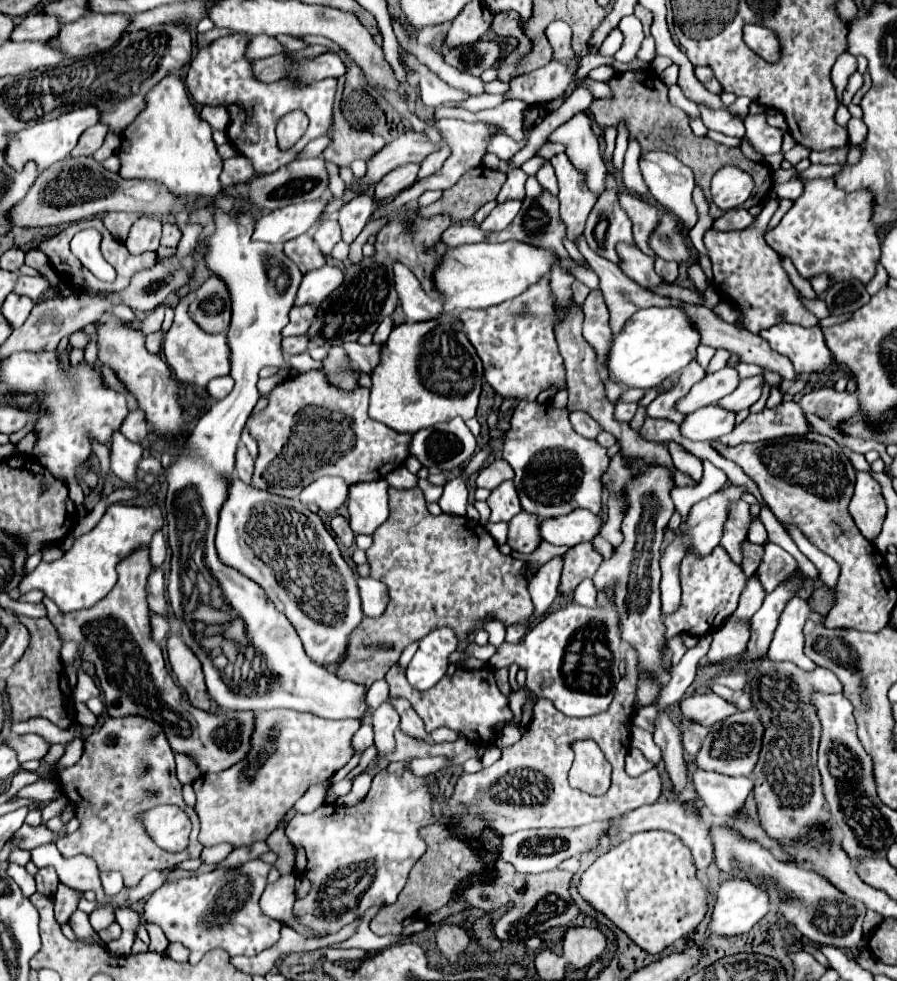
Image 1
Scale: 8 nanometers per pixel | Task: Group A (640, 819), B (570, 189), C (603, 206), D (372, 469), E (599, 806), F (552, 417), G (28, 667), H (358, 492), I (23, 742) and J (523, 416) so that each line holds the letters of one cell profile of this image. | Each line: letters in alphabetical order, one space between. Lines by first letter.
A
B
C
D
E
F J
G
H
I

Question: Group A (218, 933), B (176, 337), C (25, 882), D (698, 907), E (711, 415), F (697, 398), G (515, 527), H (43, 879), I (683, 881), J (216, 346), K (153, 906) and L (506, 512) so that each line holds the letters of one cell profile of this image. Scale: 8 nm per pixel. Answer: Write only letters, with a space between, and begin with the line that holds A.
A K
B J
C
D I
E
F
G
H
L

